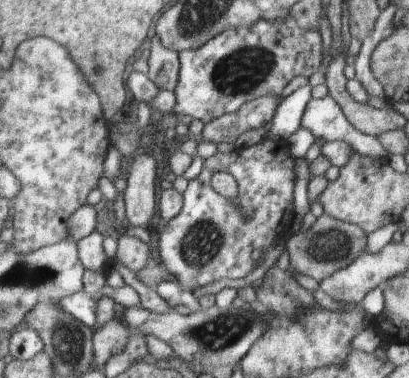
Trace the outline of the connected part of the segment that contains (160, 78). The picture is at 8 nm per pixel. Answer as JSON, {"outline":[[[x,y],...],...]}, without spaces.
{"outline":[[[156,34],[151,40],[149,49],[148,79],[155,83],[160,90],[174,92],[179,78],[179,53],[163,48],[160,38]]]}

